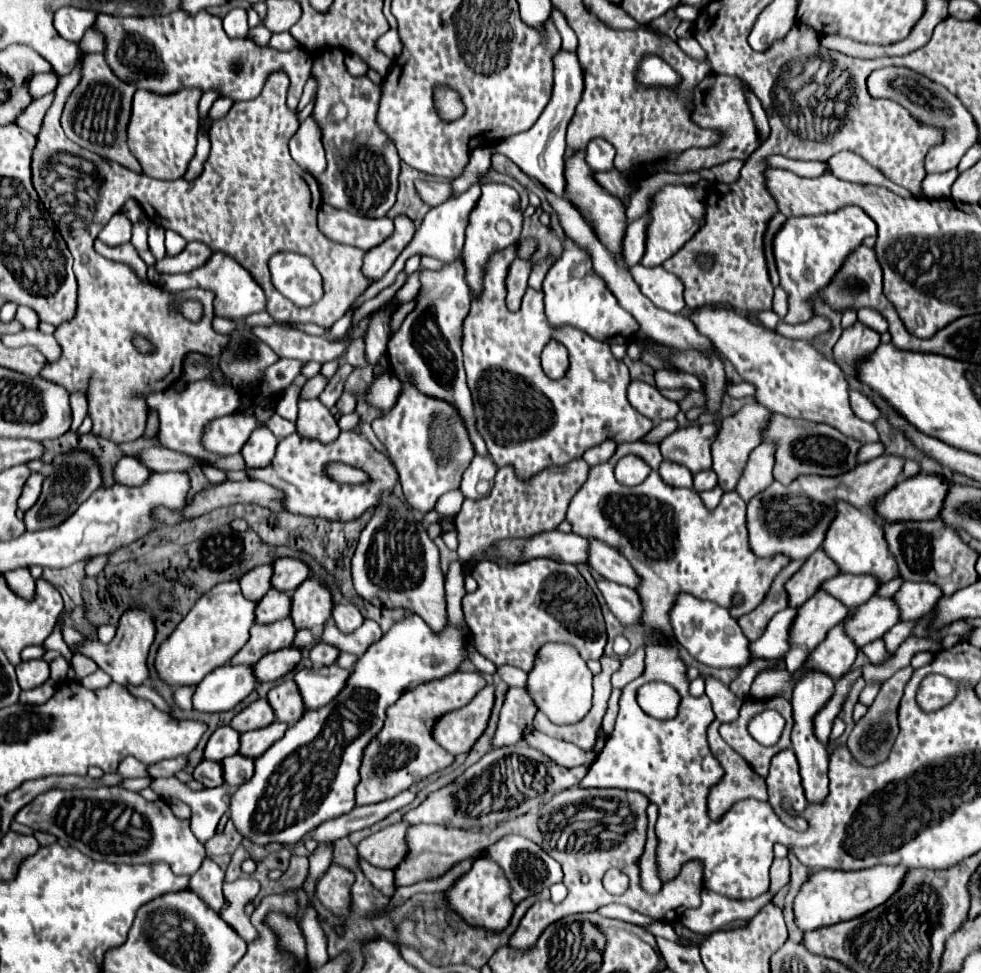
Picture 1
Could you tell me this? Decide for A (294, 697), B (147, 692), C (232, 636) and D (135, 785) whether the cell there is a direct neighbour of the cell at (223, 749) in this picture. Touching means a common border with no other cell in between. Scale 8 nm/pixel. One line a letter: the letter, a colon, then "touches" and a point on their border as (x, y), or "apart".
A: apart
B: apart
C: apart
D: apart

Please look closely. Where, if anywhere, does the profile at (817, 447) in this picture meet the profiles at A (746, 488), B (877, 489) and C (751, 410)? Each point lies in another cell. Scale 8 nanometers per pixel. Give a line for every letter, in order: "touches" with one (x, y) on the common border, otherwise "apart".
A: touches (774, 456)
B: touches (815, 475)
C: touches (767, 427)

